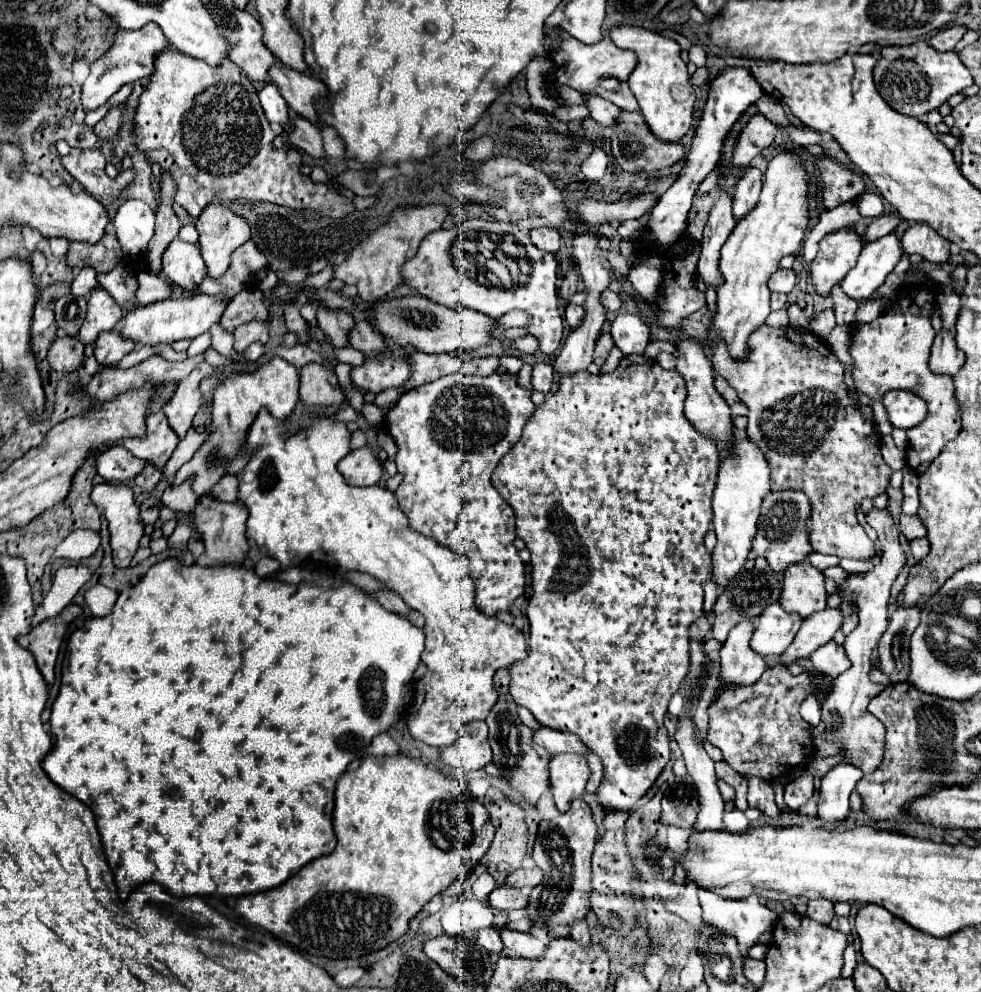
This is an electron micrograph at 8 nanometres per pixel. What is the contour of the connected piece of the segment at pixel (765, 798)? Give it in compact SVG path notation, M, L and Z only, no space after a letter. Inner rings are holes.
M747 777L747 781L749 781L749 793L747 793L749 807L761 809L769 817L781 817L781 809L775 803L771 783L759 777Z

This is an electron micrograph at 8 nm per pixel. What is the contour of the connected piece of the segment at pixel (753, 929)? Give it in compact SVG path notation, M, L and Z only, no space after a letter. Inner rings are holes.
M697 887L697 893L699 893L699 903L703 907L703 921L717 927L721 933L735 935L739 941L741 953L747 953L747 949L751 945L755 945L757 939L765 931L771 931L775 921L777 921L777 913L767 909L765 905L761 905L759 897L751 895L745 899L723 899L723 897L717 897L717 893L711 893L709 889L701 889L701 887Z

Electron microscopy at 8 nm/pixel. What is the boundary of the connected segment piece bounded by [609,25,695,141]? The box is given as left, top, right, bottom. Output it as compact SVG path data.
M617 25L609 31L609 37L617 47L637 53L637 69L633 69L627 83L637 97L649 129L663 141L679 141L691 129L695 109L695 91L689 85L687 65L679 57L679 43L633 25Z

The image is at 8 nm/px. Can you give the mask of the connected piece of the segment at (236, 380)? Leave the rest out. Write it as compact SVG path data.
M271 357L261 363L255 371L233 371L229 377L217 383L215 399L213 399L213 433L199 447L191 461L187 461L175 475L175 483L183 483L187 477L195 475L193 491L197 497L207 495L211 487L225 475L225 463L241 453L241 445L245 443L245 433L251 427L257 411L267 407L269 413L277 419L285 419L299 401L299 371L295 365L281 357Z

